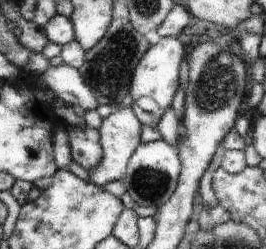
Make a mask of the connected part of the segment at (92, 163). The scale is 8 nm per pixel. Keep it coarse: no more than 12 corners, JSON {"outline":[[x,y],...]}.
{"outline":[[67,125],[77,163],[94,171],[105,158],[101,130]]}

